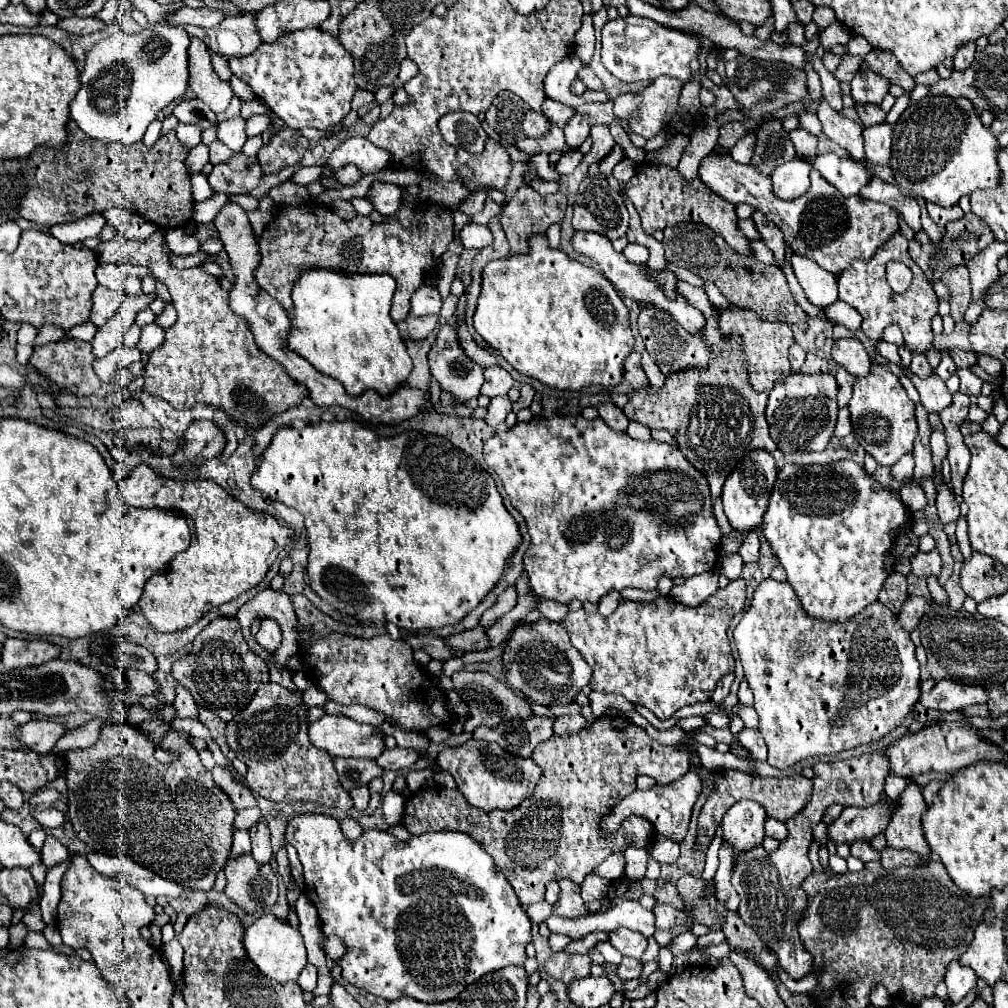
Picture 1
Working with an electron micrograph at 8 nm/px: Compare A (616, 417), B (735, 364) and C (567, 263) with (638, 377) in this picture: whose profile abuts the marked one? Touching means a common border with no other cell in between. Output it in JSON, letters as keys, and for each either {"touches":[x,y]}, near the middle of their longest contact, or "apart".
{"A":"apart","B":{"touches":[641,388]},"C":{"touches":[623,364]}}

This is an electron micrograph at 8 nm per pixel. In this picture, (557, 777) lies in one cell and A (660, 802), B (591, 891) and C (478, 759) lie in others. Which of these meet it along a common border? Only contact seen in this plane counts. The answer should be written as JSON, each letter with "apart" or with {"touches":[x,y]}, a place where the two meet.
{"A":{"touches":[623,820]},"B":{"touches":[585,878]},"C":{"touches":[500,809]}}

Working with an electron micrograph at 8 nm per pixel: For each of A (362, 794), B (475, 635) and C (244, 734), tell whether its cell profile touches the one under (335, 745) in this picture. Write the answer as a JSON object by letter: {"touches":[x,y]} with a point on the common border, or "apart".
{"A":"apart","B":"apart","C":{"touches":[315,746]}}

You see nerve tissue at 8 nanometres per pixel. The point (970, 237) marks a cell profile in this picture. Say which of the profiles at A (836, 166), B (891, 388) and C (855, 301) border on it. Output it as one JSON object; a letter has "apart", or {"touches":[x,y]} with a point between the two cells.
{"A":"apart","B":"apart","C":{"touches":[916,263]}}

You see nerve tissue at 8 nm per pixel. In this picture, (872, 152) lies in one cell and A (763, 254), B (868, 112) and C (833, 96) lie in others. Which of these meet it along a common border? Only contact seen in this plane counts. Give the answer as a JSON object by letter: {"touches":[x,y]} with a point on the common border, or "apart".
{"A":"apart","B":{"touches":[874,124]},"C":"apart"}

